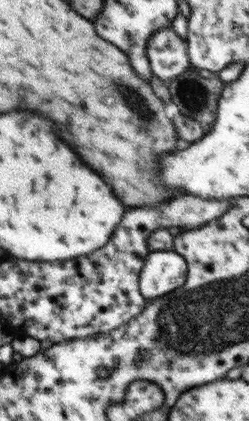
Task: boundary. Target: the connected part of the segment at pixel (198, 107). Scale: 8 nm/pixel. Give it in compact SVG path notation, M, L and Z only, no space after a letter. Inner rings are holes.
M190 65L184 74L168 83L168 91L179 112L200 121L204 132L208 132L216 120L224 83L220 79L201 79L199 71L199 68Z

